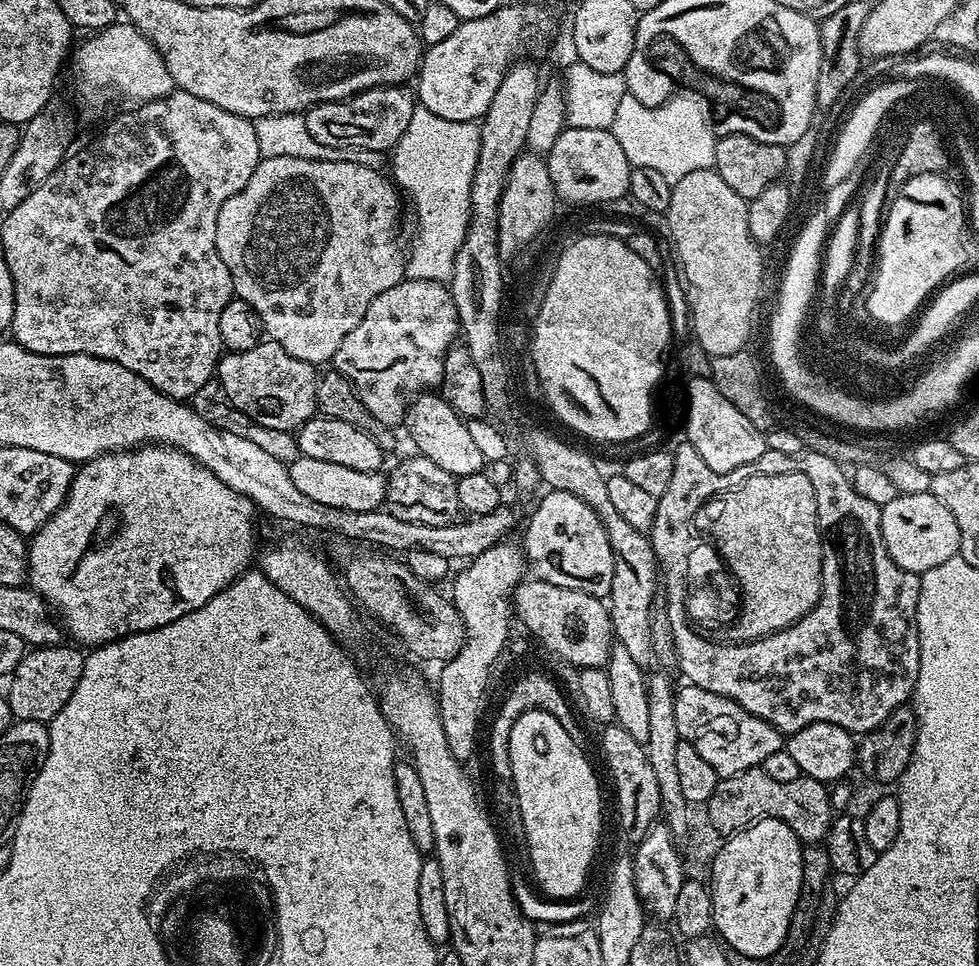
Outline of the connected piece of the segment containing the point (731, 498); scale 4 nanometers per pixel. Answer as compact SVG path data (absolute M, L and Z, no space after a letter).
M770 474L751 480L739 491L729 491L709 499L708 532L727 569L735 577L742 603L731 625L731 639L736 642L758 640L798 622L815 606L822 586L823 542L816 517L814 486L806 474Z

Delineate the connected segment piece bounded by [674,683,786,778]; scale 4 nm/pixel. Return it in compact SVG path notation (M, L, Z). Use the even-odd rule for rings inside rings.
M690 683L683 687L676 692L674 702L674 718L678 722L680 739L690 742L722 778L761 767L770 754L785 747L785 737L774 725L750 714L742 705Z

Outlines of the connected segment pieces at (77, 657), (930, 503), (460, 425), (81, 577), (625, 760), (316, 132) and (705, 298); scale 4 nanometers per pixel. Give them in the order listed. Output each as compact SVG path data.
M67 643L45 644L25 651L22 662L18 662L7 681L6 698L16 720L51 722L58 710L70 702L70 694L74 694L74 686L78 686L78 678L82 678L85 653L79 647Z
M931 491L922 494L898 495L892 502L886 502L880 509L880 525L890 558L907 572L922 574L934 566L942 566L942 562L954 558L960 551L958 522L954 522L954 514L950 514L950 510L946 510L946 506L942 506L942 502L938 502L938 498L934 498Z
M435 391L422 392L413 400L407 415L404 416L403 427L408 428L408 436L416 447L413 449L419 455L430 458L430 462L442 466L446 474L459 478L466 474L478 474L484 471L486 462L470 435L468 420Z
M146 444L119 452L107 452L105 456L95 456L93 460L83 461L75 469L75 476L63 506L37 532L32 533L28 546L28 584L32 591L38 593L49 606L53 609L60 608L59 619L67 635L69 632L73 636L71 639L77 645L109 644L111 640L120 640L132 632L149 632L166 626L182 618L182 614L190 614L190 610L198 610L198 606L210 602L214 594L225 591L228 585L249 567L247 564L251 560L253 563L257 555L256 516L258 517L258 509L250 498L226 486L222 478L218 478L210 470L206 470L206 466L202 466L177 448L169 448L162 444Z
M611 723L603 729L600 744L604 747L604 760L612 771L616 783L616 812L620 815L620 828L632 839L639 842L661 815L658 778L650 764L648 750L618 723Z
M388 84L384 88L371 88L351 96L349 100L335 100L316 104L303 113L310 138L333 150L353 148L356 152L384 152L395 148L406 134L414 107L414 96L407 87Z
M712 168L696 169L693 173L686 174L684 178L672 185L670 206L666 213L668 228L672 231L672 240L676 243L676 256L680 259L681 266L684 267L684 276L688 279L689 286L696 291L692 296L692 332L696 335L695 343L700 345L702 350L708 352L711 357L731 354L732 349L740 345L741 340L744 340L744 335L748 332L749 317L755 314L753 300L758 296L757 280L759 280L766 256L760 253L763 252L761 245L757 244L755 238L750 234L748 206L749 201L742 199L738 194L734 194L734 190L730 190L730 186L726 186L726 182L722 182L722 178Z

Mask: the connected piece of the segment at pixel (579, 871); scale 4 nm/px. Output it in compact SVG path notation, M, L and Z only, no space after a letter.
M541 708L526 709L513 724L509 736L511 783L521 806L525 842L529 850L531 875L536 875L539 891L545 897L567 901L581 895L596 847L600 844L600 784L592 764L580 753L575 735L558 718Z

